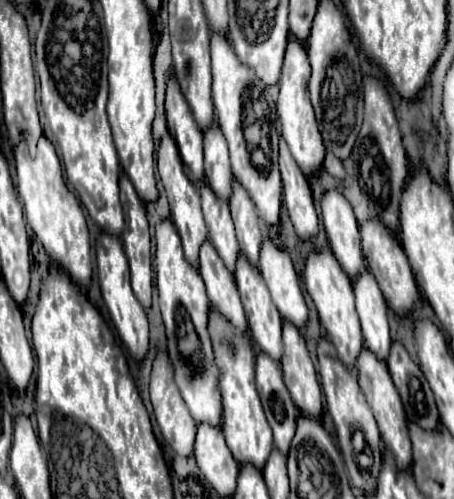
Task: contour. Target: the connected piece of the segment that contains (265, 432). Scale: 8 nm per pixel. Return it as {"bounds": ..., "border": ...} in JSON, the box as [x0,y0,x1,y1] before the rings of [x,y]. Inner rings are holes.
{"bounds":[208,310,272,470],"border":[[[216,310],[210,312],[208,332],[216,354],[216,364],[222,370],[220,392],[222,392],[222,404],[224,404],[224,420],[220,428],[226,436],[226,444],[238,464],[252,464],[258,470],[262,470],[272,450],[272,430],[264,416],[260,398],[256,394],[256,382],[252,374],[252,362],[256,362],[256,354],[254,354],[252,340],[244,338],[244,334],[236,334],[236,330],[232,330],[232,326],[228,326],[228,322],[224,322],[224,318],[216,314]]]}

